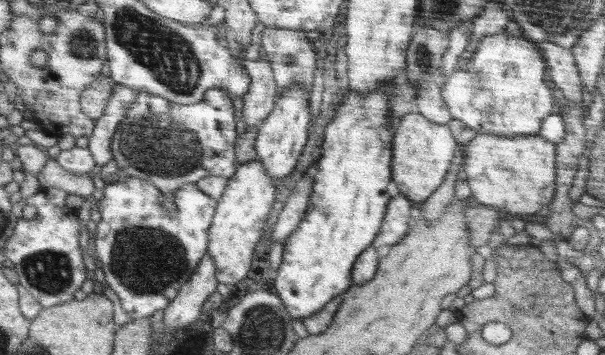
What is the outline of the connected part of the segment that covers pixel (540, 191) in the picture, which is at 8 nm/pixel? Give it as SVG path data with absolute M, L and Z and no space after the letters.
M478 133L464 147L463 170L474 204L489 205L505 214L505 218L535 219L555 197L556 144L537 135L504 137Z

